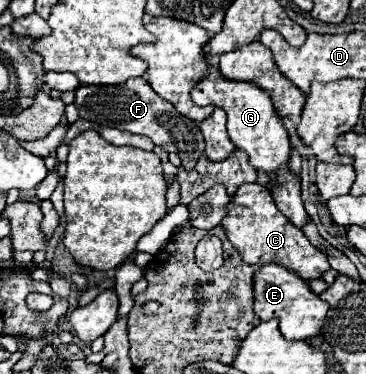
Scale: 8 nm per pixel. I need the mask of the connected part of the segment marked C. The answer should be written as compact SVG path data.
M246 183L240 185L238 191L232 195L232 203L228 203L228 215L222 223L228 241L240 251L244 263L252 267L262 267L268 263L278 263L288 269L294 269L302 279L318 279L322 277L328 267L328 257L318 251L308 237L296 229L274 205L270 189L260 183Z

